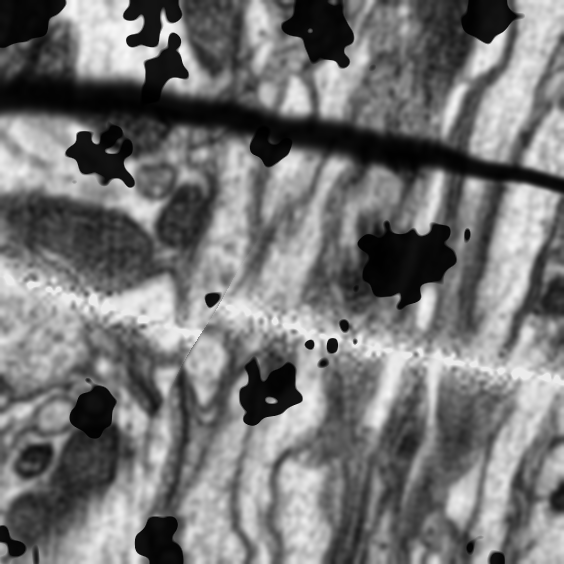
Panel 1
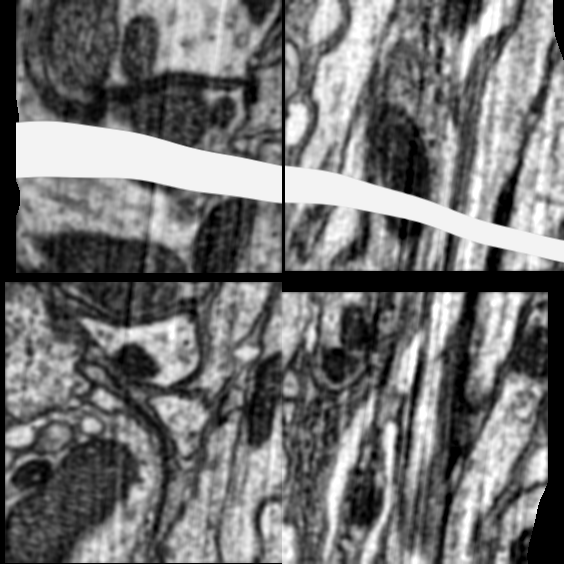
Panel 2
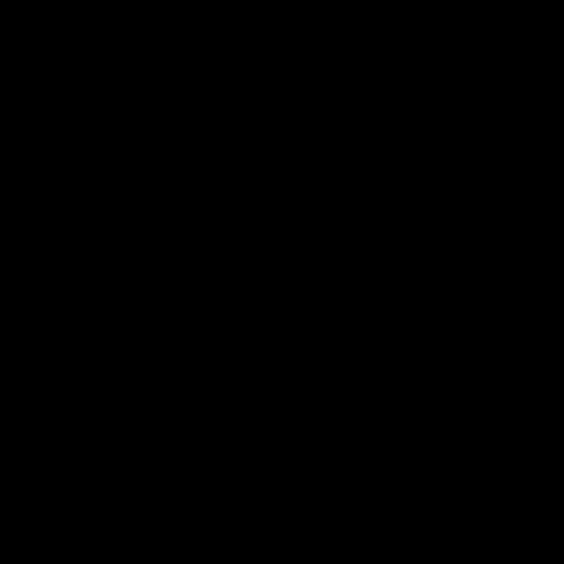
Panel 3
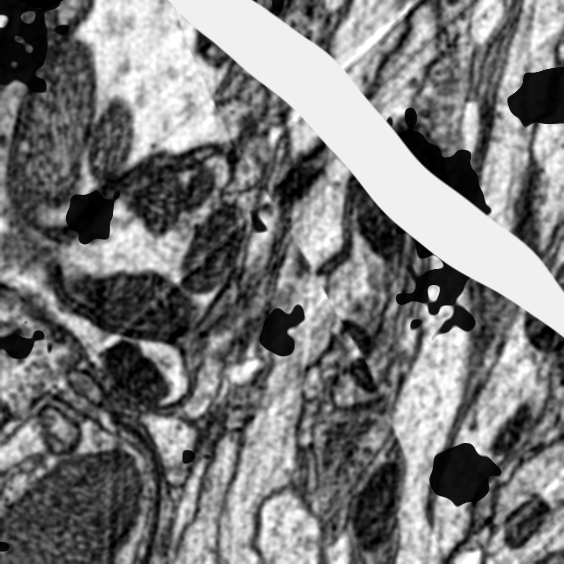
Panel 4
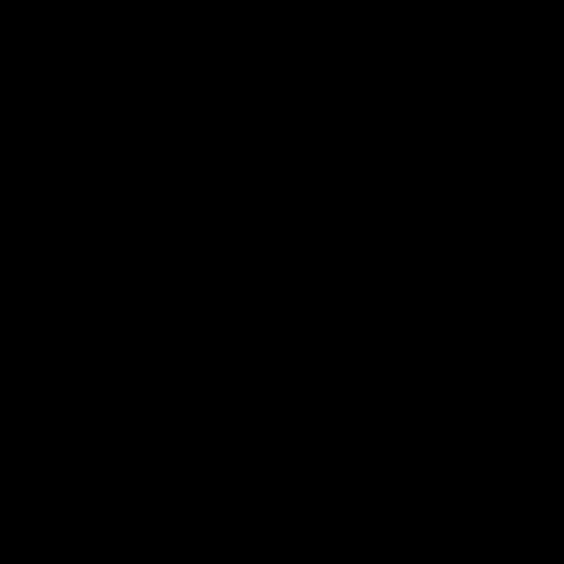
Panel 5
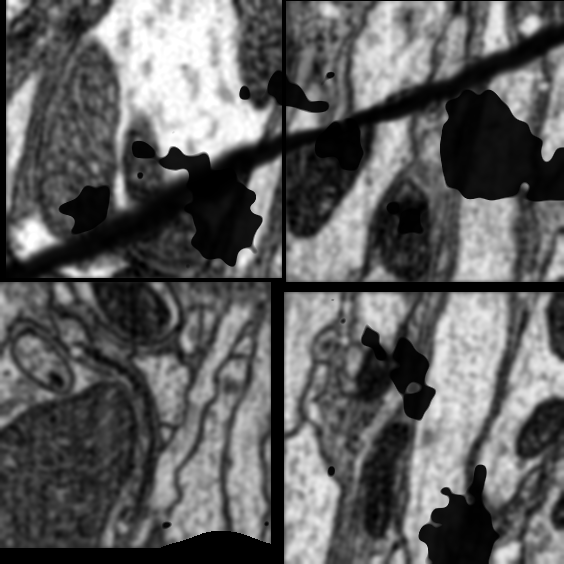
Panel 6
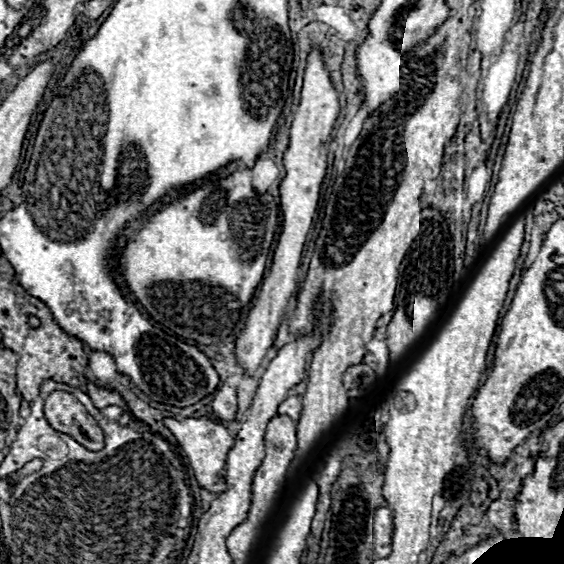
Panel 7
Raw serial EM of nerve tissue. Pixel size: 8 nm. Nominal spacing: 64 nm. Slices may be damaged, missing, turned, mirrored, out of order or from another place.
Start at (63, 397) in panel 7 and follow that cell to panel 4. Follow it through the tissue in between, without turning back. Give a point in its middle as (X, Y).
(63, 427)

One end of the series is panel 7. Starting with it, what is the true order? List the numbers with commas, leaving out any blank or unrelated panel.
7, 6, 4, 2, 1

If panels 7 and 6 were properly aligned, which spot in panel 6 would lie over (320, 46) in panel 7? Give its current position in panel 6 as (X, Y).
(322, 43)

